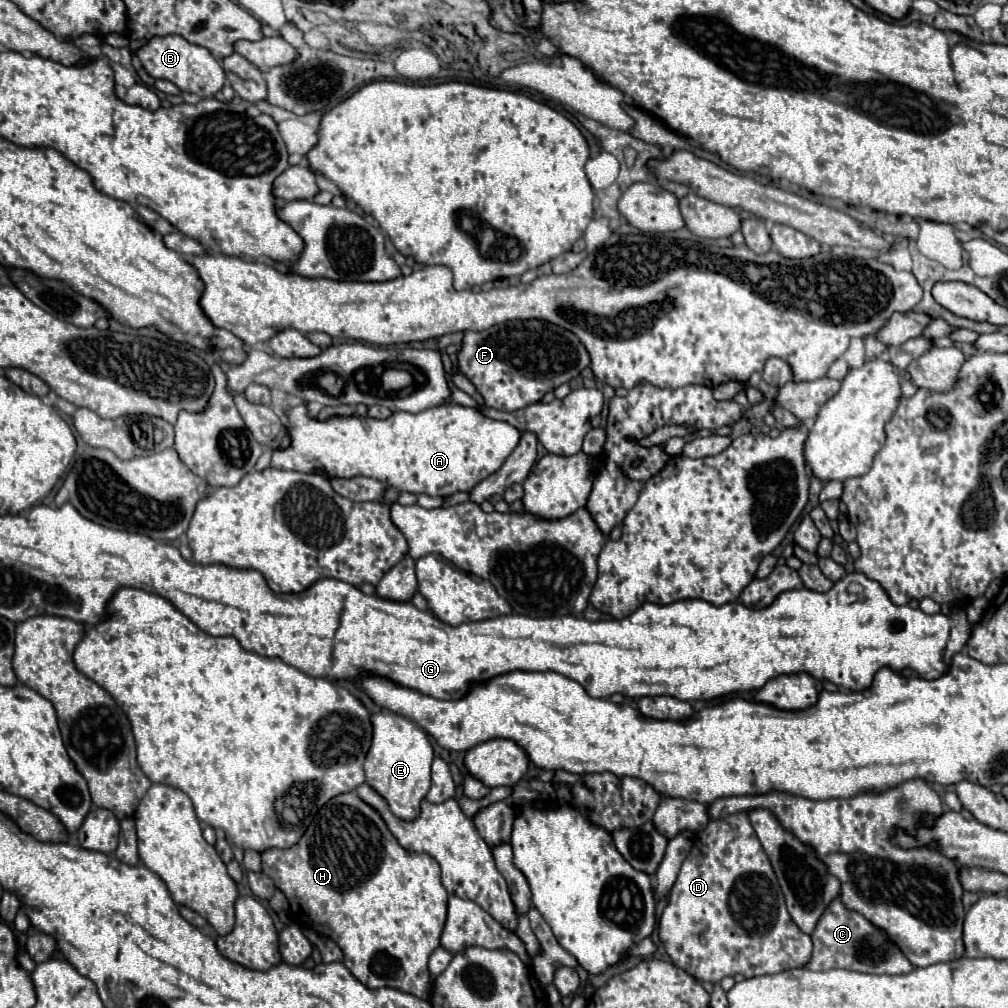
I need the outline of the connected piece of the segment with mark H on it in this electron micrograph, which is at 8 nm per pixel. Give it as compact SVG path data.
M355 791L351 793L343 793L333 797L325 807L321 807L321 811L317 813L317 817L313 819L313 823L309 825L307 833L301 837L301 841L297 845L293 845L291 849L269 849L263 855L263 873L267 873L275 885L285 893L285 897L289 899L290 912L294 914L297 921L302 922L309 927L313 927L317 933L321 933L326 937L331 937L343 951L345 955L345 967L369 989L379 989L379 987L393 987L411 995L419 995L421 999L429 999L431 993L431 973L427 969L429 957L433 953L433 949L439 947L441 943L441 933L445 927L445 919L447 919L447 891L441 883L441 869L437 865L437 861L427 855L427 853L415 853L415 851L407 851L403 849L397 839L391 835L391 831L387 829L383 817L379 815L379 811L375 807L371 807L369 803L365 803Z

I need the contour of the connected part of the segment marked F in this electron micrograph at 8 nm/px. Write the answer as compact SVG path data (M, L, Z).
M509 321L501 325L493 325L485 331L467 331L463 337L463 347L459 351L459 371L471 379L477 391L483 395L485 405L501 411L517 411L531 403L543 399L547 391L553 391L561 383L569 383L589 365L589 355L583 343L567 329L561 329L547 321Z

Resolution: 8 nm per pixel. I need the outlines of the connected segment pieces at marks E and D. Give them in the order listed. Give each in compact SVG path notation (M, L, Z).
M381 711L371 717L373 741L365 759L367 785L373 787L389 805L391 813L403 821L415 821L421 813L419 805L431 787L431 761L433 747L429 735L411 719Z
M747 813L713 819L695 835L693 849L679 871L669 903L659 919L659 937L673 965L685 969L695 979L711 983L719 983L723 977L733 977L737 973L759 977L801 967L809 961L813 945L811 937L801 933L789 917L775 871L749 823Z

